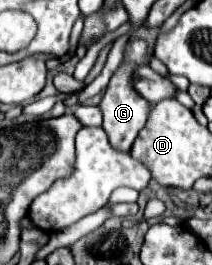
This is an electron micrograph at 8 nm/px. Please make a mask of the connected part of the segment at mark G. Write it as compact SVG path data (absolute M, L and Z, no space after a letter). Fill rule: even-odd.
M135 39L131 43L127 43L125 47L125 61L123 65L115 71L115 75L109 81L107 93L101 101L101 111L103 111L103 129L109 137L109 143L113 143L113 149L117 151L131 151L133 141L137 139L137 133L145 127L145 121L149 117L149 107L151 103L145 101L143 97L139 97L139 93L133 89L133 71L139 65L149 65L149 55L147 55L147 43L143 39Z

